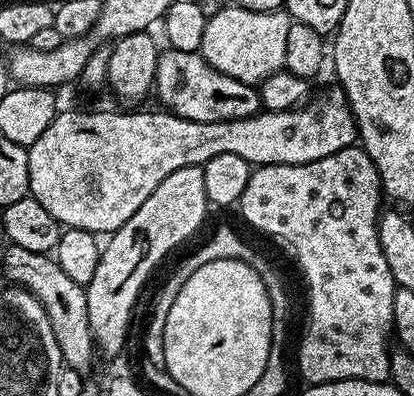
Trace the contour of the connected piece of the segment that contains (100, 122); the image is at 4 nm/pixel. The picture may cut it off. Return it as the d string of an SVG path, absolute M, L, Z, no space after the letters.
M333 88L329 94L324 94L321 98L315 98L313 97L307 102L295 106L293 110L261 109L259 114L249 118L226 120L225 122L195 122L189 118L180 118L171 112L159 112L160 114L115 114L112 110L96 110L93 114L87 114L84 110L61 109L57 113L55 120L50 124L50 128L46 128L46 132L42 132L42 136L38 136L38 140L34 140L34 144L27 147L28 163L30 164L30 188L28 193L31 198L38 200L38 204L42 204L42 208L46 208L46 212L50 212L50 216L54 216L54 220L60 222L61 227L82 228L86 232L97 236L110 236L115 230L122 228L122 224L126 224L126 220L130 220L130 216L134 216L134 212L138 212L138 208L142 208L142 204L146 201L146 196L150 196L150 192L154 192L154 188L158 188L158 184L162 184L162 180L166 180L166 176L170 176L170 172L178 172L178 168L186 168L187 166L203 167L204 163L209 162L214 156L222 156L223 154L242 156L242 160L246 160L253 167L273 166L274 164L310 164L314 160L322 160L322 156L334 156L334 152L342 152L342 148L357 145L356 118L352 115L352 109L348 106L344 91L339 88Z

